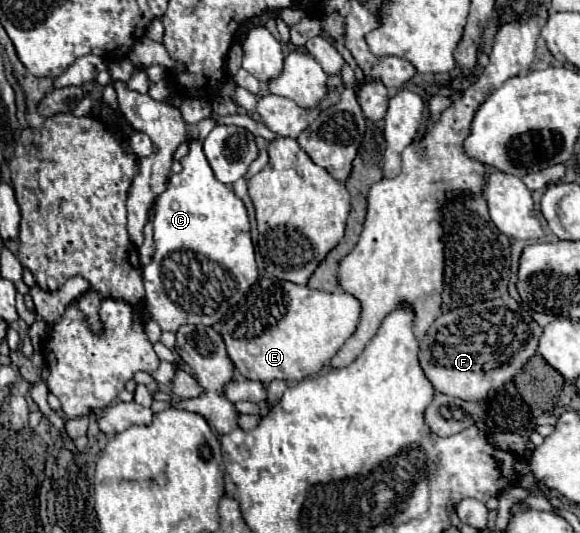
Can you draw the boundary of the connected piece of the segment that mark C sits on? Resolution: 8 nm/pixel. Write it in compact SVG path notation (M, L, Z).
M193 139L189 143L191 151L181 159L183 171L171 175L167 189L159 195L155 203L157 215L153 217L153 237L155 237L155 255L149 265L143 267L143 285L145 297L139 301L139 309L149 319L157 321L161 331L175 333L179 325L201 323L215 325L225 313L243 299L249 287L257 281L259 271L255 263L255 249L249 233L249 217L243 201L233 193L231 187L215 179L203 149L201 141Z

